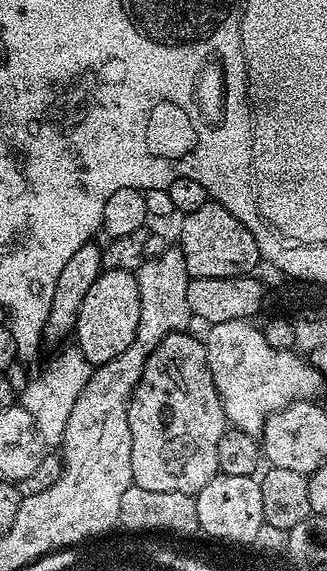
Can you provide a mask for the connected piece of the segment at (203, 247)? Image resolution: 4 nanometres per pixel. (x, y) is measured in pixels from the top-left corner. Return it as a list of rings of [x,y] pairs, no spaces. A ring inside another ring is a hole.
[[[209,200],[198,212],[183,215],[178,245],[186,260],[186,272],[193,278],[243,278],[251,275],[262,259],[254,236],[226,208]]]

